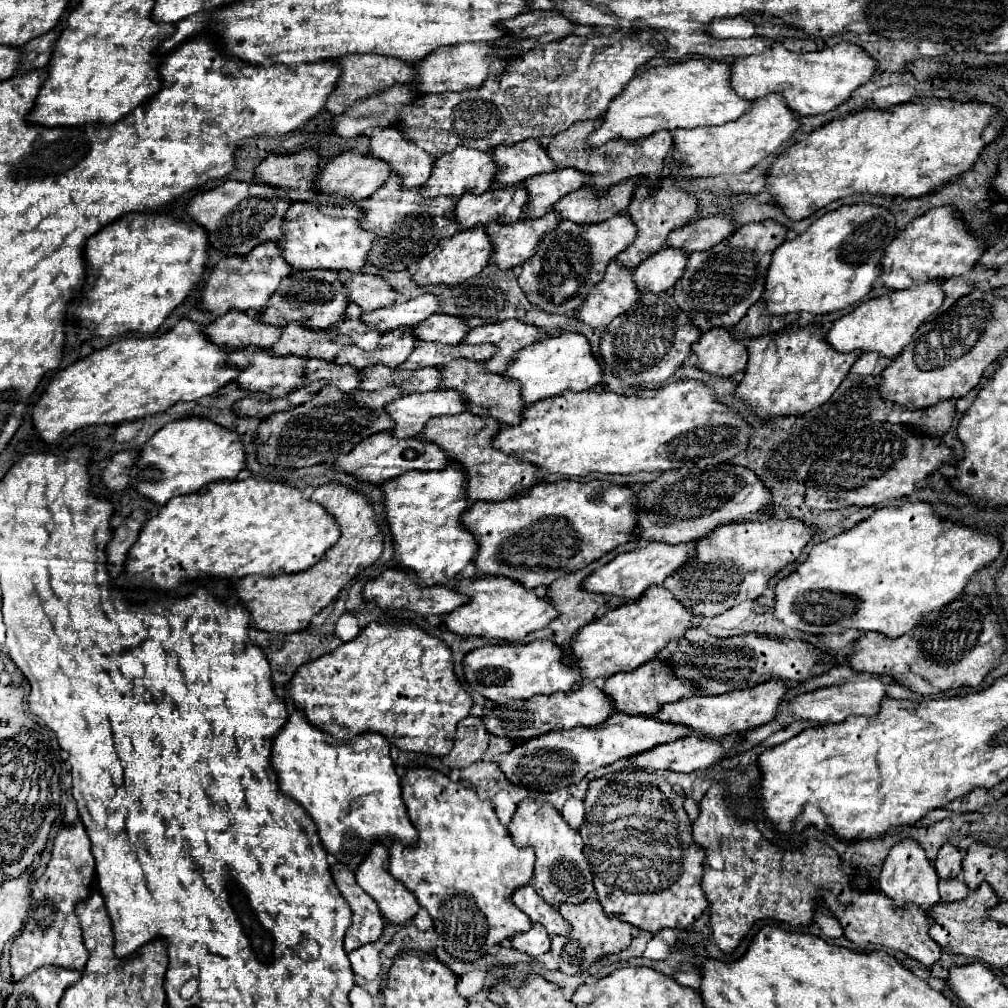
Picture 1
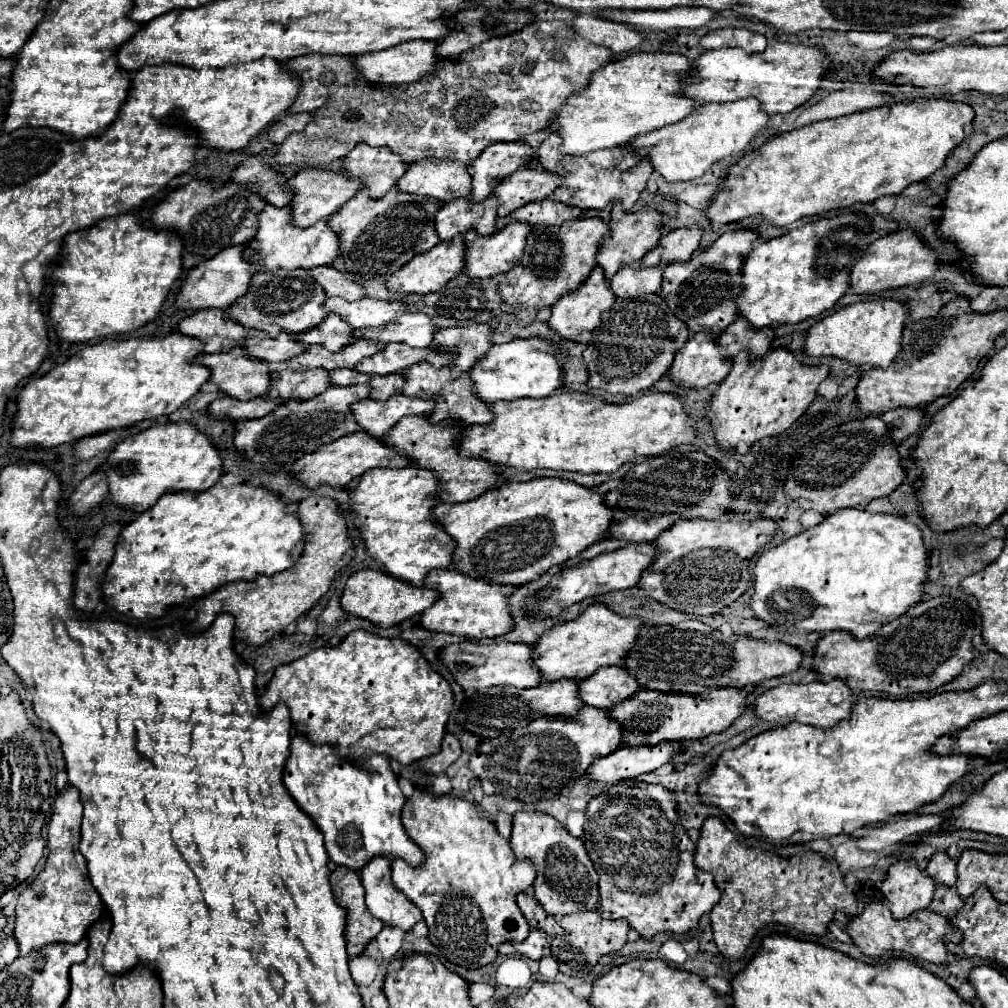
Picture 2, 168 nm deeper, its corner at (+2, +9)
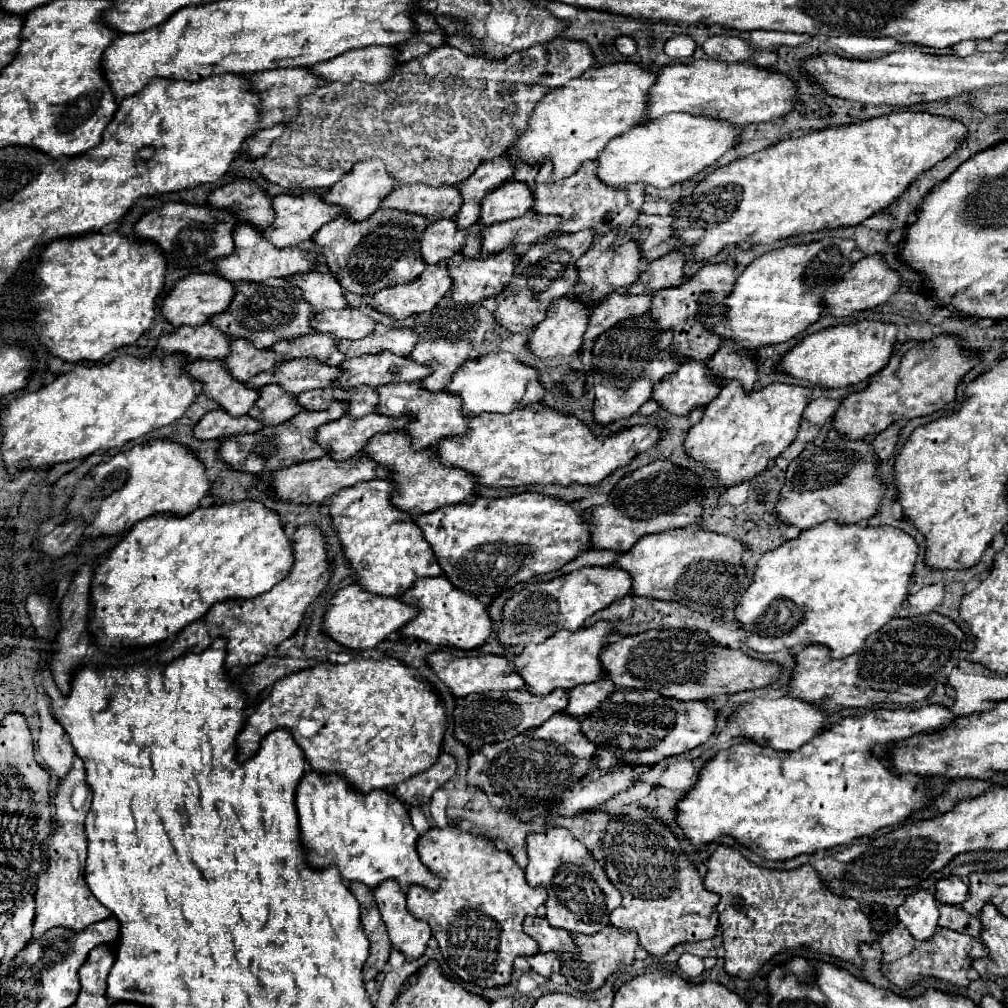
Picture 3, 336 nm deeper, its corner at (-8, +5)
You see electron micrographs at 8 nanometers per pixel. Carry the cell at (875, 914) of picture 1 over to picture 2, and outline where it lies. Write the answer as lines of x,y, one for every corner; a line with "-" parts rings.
872,902
866,906
866,910
860,916
848,918
846,932
866,956
906,954
906,956
914,956
918,960
928,960
934,964
946,964
946,938
948,938
948,934
952,938
954,928
948,919
932,912
930,908
914,912
912,916
908,916
904,920
896,920
892,916
888,904

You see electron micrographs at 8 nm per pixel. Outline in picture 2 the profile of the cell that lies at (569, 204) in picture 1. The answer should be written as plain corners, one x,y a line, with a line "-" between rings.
546,198
540,202
526,204
524,208
512,212
512,216
508,216
508,218
500,218
496,222
496,228
500,230
514,220
522,220
532,226
552,226
552,224
562,224
566,220
582,218
582,214
584,212
580,212
580,208
568,208
566,204
556,204
556,200

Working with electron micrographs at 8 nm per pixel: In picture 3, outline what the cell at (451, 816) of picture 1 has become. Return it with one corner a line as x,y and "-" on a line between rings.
450,824
446,828
432,828
418,840
418,854
422,864
436,874
442,884
438,892
428,892
424,888
408,888
408,910
418,918
430,924
432,936
438,940
440,952
454,974
470,984
480,988
496,988
510,984
512,962
516,956
532,956
538,952
538,944
522,930
526,916
534,916
538,906
546,902
546,888
530,888
524,872
518,868
514,858
508,852
498,850
492,840
478,838
472,832
464,832

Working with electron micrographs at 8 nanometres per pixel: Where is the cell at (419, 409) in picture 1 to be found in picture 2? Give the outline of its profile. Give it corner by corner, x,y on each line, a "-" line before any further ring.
396,394
388,400
360,400
356,404
352,404
352,412
358,420
358,424
362,426
362,430
366,430
372,436
382,438
388,430
394,428
394,424
410,414
430,414
432,408
436,404
432,404
432,400
422,400
422,398
408,398
404,394

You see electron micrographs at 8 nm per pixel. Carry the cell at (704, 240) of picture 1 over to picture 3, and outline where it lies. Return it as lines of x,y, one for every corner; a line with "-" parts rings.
670,252
664,258
658,258
648,264
646,274
650,274
644,292
656,292
662,288
674,288
684,282
684,258
680,252

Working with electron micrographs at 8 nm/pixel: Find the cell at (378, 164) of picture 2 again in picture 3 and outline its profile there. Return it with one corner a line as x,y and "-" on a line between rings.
364,160
356,164
352,172
344,174
322,200
340,206
350,220
360,222
366,220
392,190
394,178
388,176
382,160

